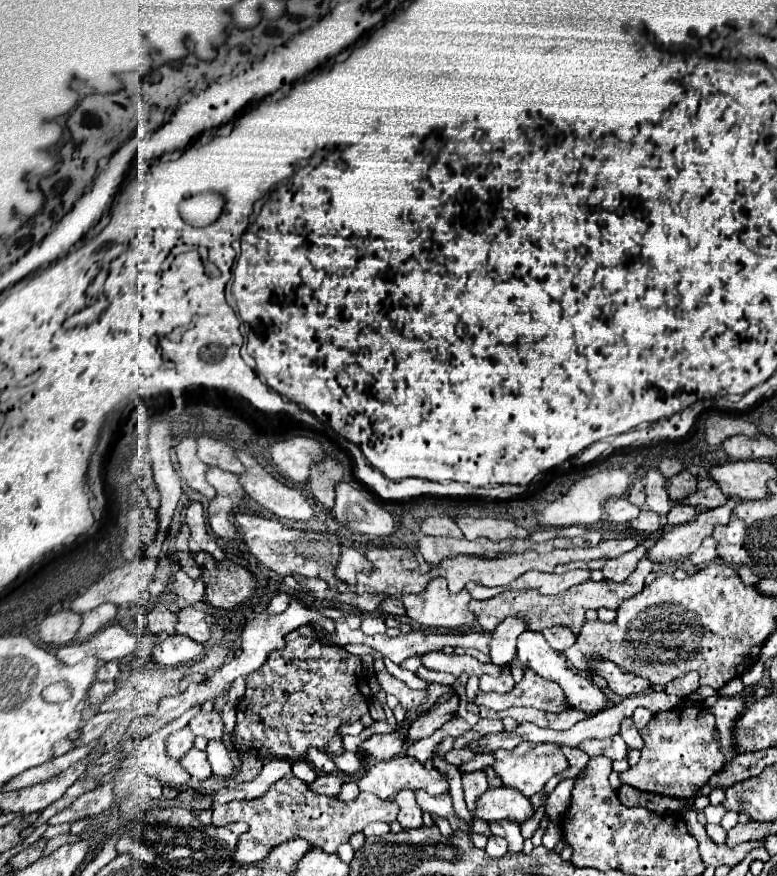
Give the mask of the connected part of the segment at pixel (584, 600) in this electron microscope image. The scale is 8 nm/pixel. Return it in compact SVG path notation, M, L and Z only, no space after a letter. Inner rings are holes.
M643 558L637 566L637 570L625 580L625 582L611 582L611 580L601 580L601 582L583 582L577 586L567 588L565 592L557 594L557 596L543 596L537 590L507 590L503 594L497 594L489 600L471 600L469 602L469 610L475 614L479 626L485 632L493 632L497 628L499 622L503 622L503 618L507 616L517 616L517 618L527 618L527 626L529 630L545 630L557 624L569 626L575 634L581 630L583 622L585 622L585 612L587 610L599 610L599 608L611 608L617 610L619 604L631 596L635 596L637 592L643 590L645 584L645 576L653 570L653 564L649 558Z

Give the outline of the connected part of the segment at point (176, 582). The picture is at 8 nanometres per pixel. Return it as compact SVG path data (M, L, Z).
M177 570L171 580L171 592L175 594L175 602L169 604L169 610L177 614L179 608L193 606L195 602L203 600L205 596L205 584L201 580L189 578L183 570Z

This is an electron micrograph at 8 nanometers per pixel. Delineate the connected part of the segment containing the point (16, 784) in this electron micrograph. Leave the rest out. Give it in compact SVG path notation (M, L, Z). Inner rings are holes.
M91 742L87 746L81 746L81 748L73 748L73 750L69 750L63 756L57 756L57 758L47 760L43 766L35 766L35 768L23 772L23 774L17 774L15 778L11 778L7 782L7 786L1 788L1 792L11 792L11 790L27 788L27 786L33 786L33 784L39 784L39 782L47 782L53 776L57 776L63 770L67 770L69 766L73 766L75 762L79 762L81 758L85 758L93 748L95 748L95 742Z

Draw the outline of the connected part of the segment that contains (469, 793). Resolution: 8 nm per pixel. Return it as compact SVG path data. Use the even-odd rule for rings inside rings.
M473 772L473 774L465 774L463 776L463 790L465 790L465 802L467 808L473 810L475 808L475 798L479 798L479 794L483 794L487 790L487 774L481 772Z

